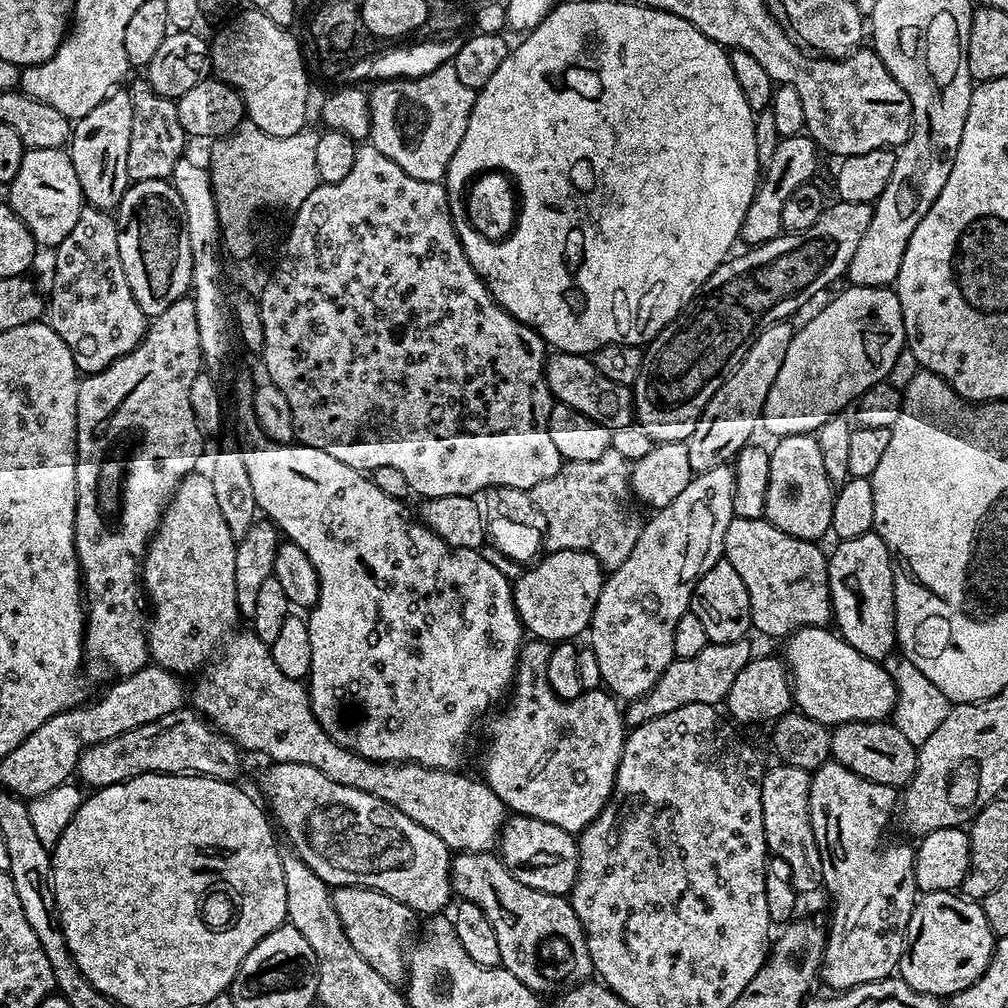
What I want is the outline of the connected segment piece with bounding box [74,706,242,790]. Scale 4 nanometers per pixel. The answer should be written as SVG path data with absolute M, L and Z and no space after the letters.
M185 706L154 722L146 722L134 730L126 730L114 738L89 745L78 758L74 772L92 790L147 772L213 776L215 780L232 782L240 772L240 755L241 749L229 736L219 732L199 712Z

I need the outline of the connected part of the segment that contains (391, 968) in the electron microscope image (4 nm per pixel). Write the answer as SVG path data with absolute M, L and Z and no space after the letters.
M341 884L331 889L332 908L340 919L342 930L346 938L386 978L386 982L399 985L402 973L406 968L406 943L404 939L408 936L408 923L414 919L412 909L390 898L390 894L382 894L373 888L361 888L358 884Z

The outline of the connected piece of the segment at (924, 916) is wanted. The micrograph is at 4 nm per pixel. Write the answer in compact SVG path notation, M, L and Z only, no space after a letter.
M955 891L925 892L916 901L904 935L898 976L914 990L947 998L969 988L984 973L993 947L992 927L977 901Z

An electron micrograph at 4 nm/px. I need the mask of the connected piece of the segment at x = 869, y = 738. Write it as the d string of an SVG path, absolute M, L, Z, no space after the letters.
M855 720L835 725L831 729L831 759L854 770L870 782L888 784L894 789L907 785L916 773L917 745L912 744L892 722L883 720Z

